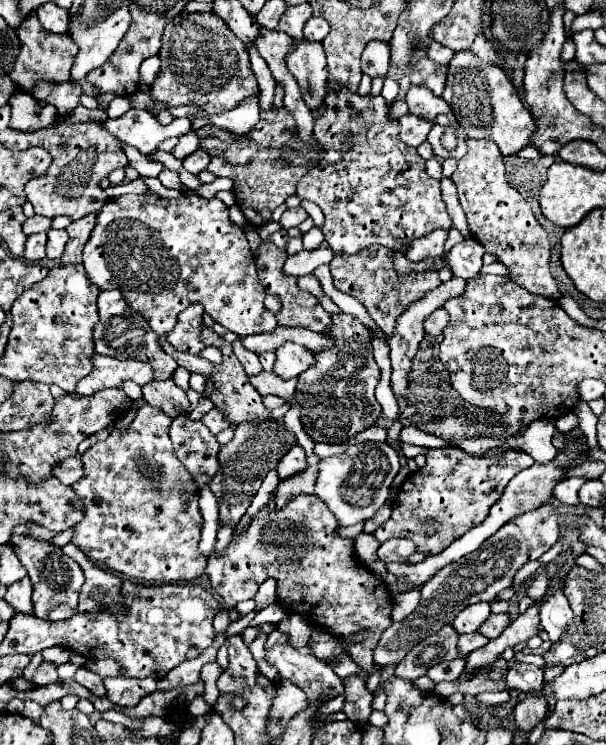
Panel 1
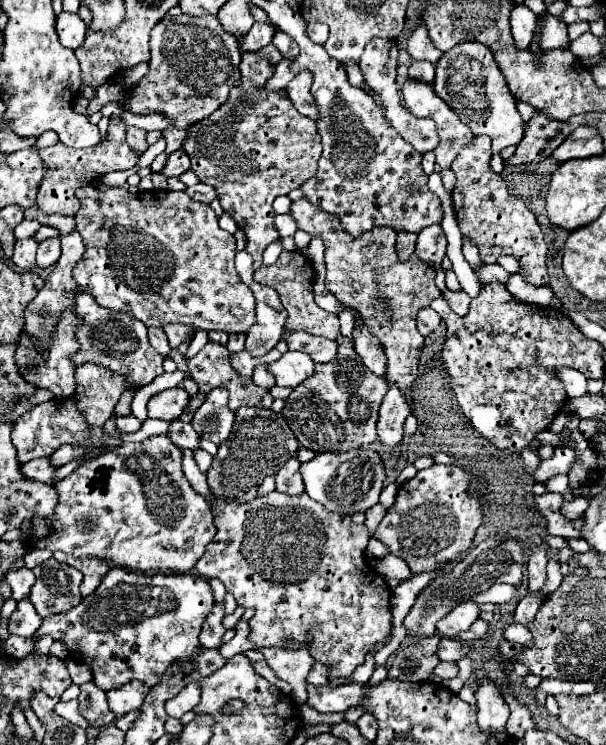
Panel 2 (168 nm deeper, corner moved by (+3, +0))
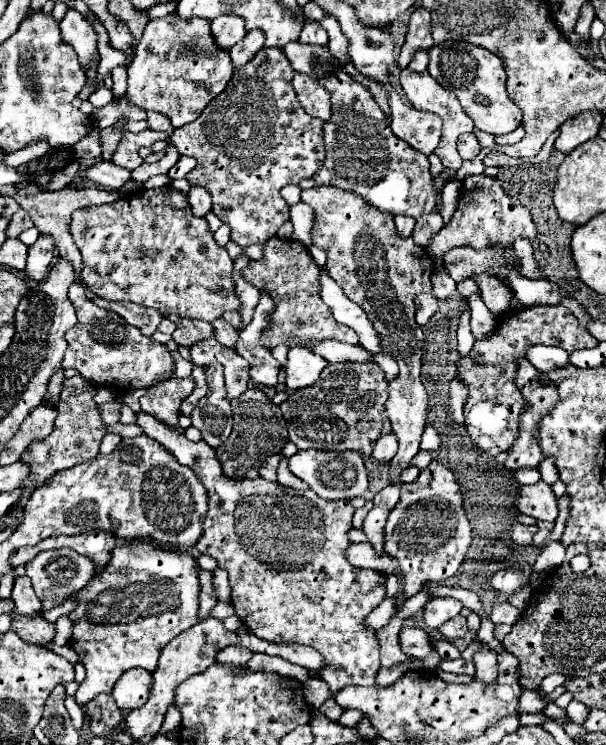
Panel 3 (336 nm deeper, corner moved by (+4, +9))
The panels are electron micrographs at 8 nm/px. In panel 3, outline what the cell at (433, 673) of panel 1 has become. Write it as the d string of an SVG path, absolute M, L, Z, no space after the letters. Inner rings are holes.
M458 658L458 660L442 660L442 662L440 662L440 670L452 672L452 674L474 676L474 664L472 664L472 662L466 662L466 660L462 660L462 658Z

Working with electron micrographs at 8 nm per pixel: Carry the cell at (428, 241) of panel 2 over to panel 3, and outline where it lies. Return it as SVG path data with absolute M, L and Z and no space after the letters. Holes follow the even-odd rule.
M438 212L424 214L424 216L420 216L420 218L416 220L412 238L416 240L416 244L420 244L420 246L426 248L428 242L430 242L430 238L432 238L436 232L440 232L442 226L444 226L444 222L442 222L442 216L440 216Z

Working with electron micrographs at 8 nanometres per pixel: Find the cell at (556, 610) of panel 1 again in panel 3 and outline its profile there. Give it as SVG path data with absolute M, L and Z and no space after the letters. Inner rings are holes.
M516 522L516 524L512 524L510 540L516 542L518 546L530 546L532 544L532 536L534 536L536 530L538 530L538 526L524 526L524 524Z

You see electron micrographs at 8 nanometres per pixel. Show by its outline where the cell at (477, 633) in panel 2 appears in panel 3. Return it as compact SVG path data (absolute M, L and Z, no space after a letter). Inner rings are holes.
M456 616L452 620L448 620L446 624L442 624L442 628L438 630L446 640L456 640L456 638L462 638L466 632L468 632L468 624L466 624L466 618L462 616Z

